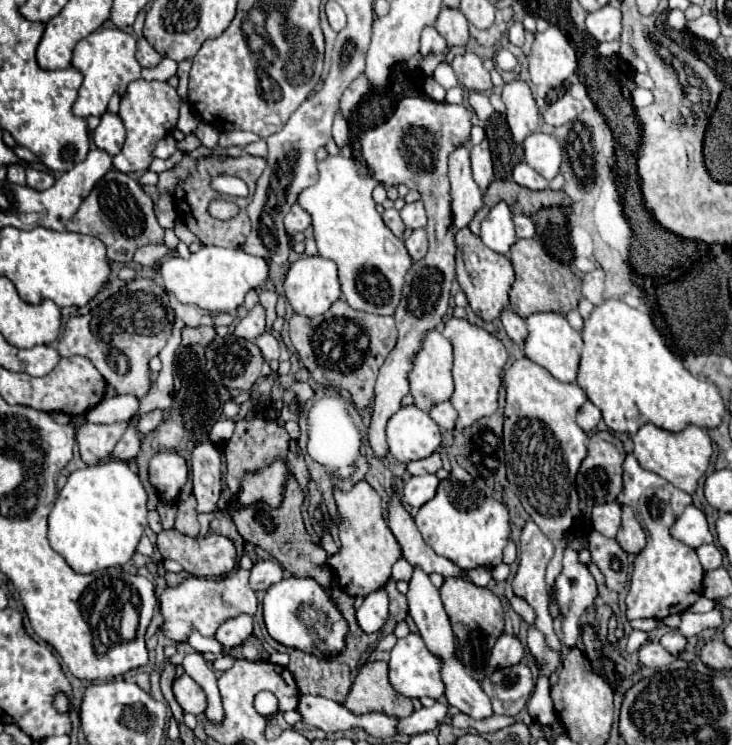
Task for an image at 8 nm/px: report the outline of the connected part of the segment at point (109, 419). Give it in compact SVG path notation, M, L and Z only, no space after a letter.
M115 395L89 411L89 423L111 425L115 421L131 421L137 409L139 409L139 401L133 395Z

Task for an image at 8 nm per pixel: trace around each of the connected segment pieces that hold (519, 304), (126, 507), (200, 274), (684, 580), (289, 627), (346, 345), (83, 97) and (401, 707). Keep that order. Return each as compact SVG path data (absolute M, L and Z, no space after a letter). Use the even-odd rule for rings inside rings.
M519 239L515 247L511 247L511 263L515 267L515 283L511 287L511 301L509 307L523 319L533 313L559 313L567 315L569 311L579 307L581 301L581 279L555 259L551 259L545 251L541 241L537 239Z
M109 459L97 465L89 465L85 469L73 471L67 477L65 487L59 491L55 507L49 513L49 543L77 573L93 573L105 567L119 567L131 559L147 527L147 513L147 493L139 475L127 463Z
M201 247L197 253L191 253L189 259L169 257L161 263L161 277L165 289L175 295L181 303L197 305L211 313L231 313L243 305L245 295L251 289L265 289L269 281L269 265L261 257L247 255L241 249L225 247Z
M627 453L623 463L623 495L621 503L629 505L643 523L647 533L647 545L635 559L635 569L631 577L631 587L627 593L627 617L659 617L665 619L671 613L681 613L691 607L703 593L703 575L705 569L699 563L699 557L693 547L677 541L671 535L673 523L679 519L683 509L691 503L691 495L677 489L663 477L641 469L633 453Z
M293 577L273 583L263 599L263 617L269 635L285 647L301 649L315 657L335 657L345 651L349 625L337 603L331 599L331 591L321 587L311 577Z
M337 299L327 313L313 319L293 315L289 321L289 335L311 377L323 387L349 391L357 409L367 409L371 405L377 371L397 343L393 317L355 311L345 299Z
M101 27L97 31L93 31L91 35L87 35L85 39L81 39L77 45L75 45L75 51L73 51L73 67L79 69L83 73L83 85L79 89L79 97L75 101L75 115L79 117L89 117L89 115L103 115L107 111L107 103L109 99L117 93L117 95L125 95L127 93L127 85L135 79L141 77L141 65L137 63L135 59L135 45L137 45L137 39L121 29L107 29L107 27Z
M365 663L347 695L345 707L351 713L381 711L393 717L407 717L413 713L413 701L393 689L387 677L387 663Z

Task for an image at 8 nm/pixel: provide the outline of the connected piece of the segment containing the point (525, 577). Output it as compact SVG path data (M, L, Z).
M527 521L521 533L521 557L519 557L519 569L517 575L513 579L513 593L521 599L525 599L533 611L535 611L535 621L533 627L539 629L545 635L545 643L551 651L561 651L561 643L553 631L553 617L549 613L549 593L547 593L547 583L545 583L545 567L553 557L553 543L543 535L543 531L539 531L539 527L533 521Z

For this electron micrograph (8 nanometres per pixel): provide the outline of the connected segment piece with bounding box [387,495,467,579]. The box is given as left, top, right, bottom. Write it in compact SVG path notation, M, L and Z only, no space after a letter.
M395 495L389 501L389 529L393 531L393 535L397 537L401 549L403 549L403 557L413 565L423 569L425 573L439 573L445 579L449 577L467 577L467 571L457 567L453 561L439 557L421 537L419 529L415 527L415 523L405 523L403 519L413 519L405 509L403 509L403 501L399 499L399 495Z

